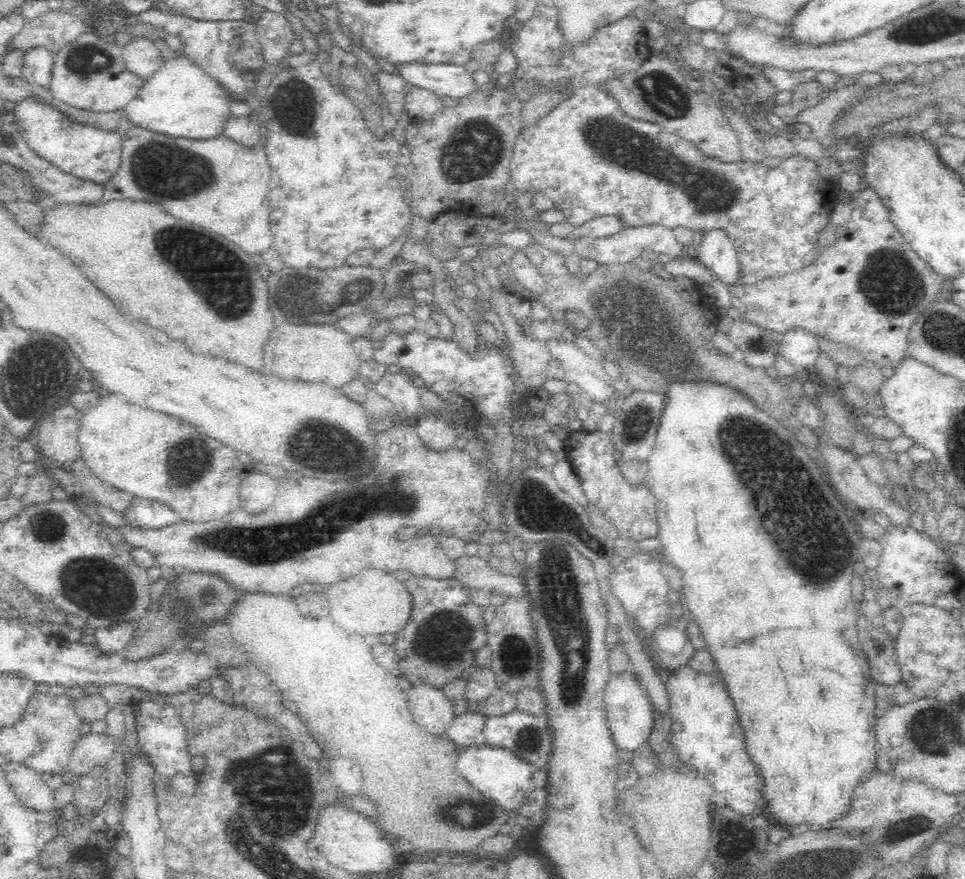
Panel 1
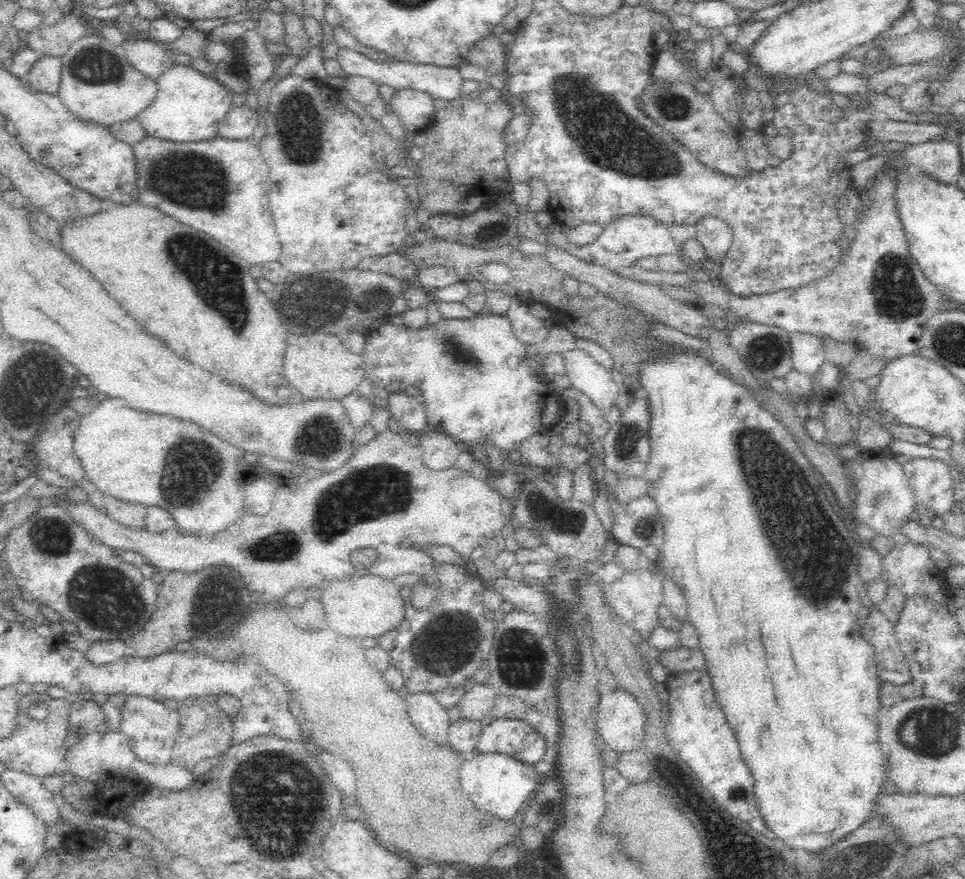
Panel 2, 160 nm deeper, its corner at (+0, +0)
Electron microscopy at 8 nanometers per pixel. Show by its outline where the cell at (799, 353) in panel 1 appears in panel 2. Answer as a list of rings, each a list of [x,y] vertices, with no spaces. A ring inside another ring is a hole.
[[[790,333],[790,362],[798,372],[814,376],[825,361],[825,348],[818,337],[807,333]]]

